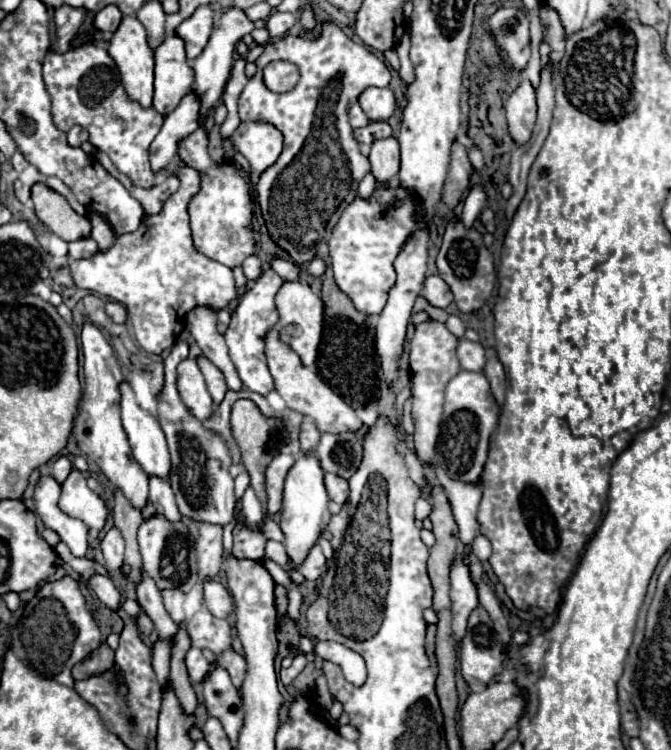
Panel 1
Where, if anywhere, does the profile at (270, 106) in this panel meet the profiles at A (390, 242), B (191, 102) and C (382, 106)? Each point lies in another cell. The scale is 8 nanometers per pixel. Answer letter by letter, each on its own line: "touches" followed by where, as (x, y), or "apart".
A: touches (338, 220)
B: apart
C: touches (371, 86)

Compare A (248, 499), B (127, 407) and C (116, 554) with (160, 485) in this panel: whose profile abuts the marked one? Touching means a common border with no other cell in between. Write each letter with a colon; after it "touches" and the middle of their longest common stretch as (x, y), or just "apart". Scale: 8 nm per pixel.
A: apart
B: touches (157, 476)
C: apart

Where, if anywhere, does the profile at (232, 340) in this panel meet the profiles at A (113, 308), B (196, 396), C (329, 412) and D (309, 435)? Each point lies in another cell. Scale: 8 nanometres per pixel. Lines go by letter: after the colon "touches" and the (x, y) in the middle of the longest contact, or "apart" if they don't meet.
A: apart
B: apart
C: touches (265, 354)
D: apart

